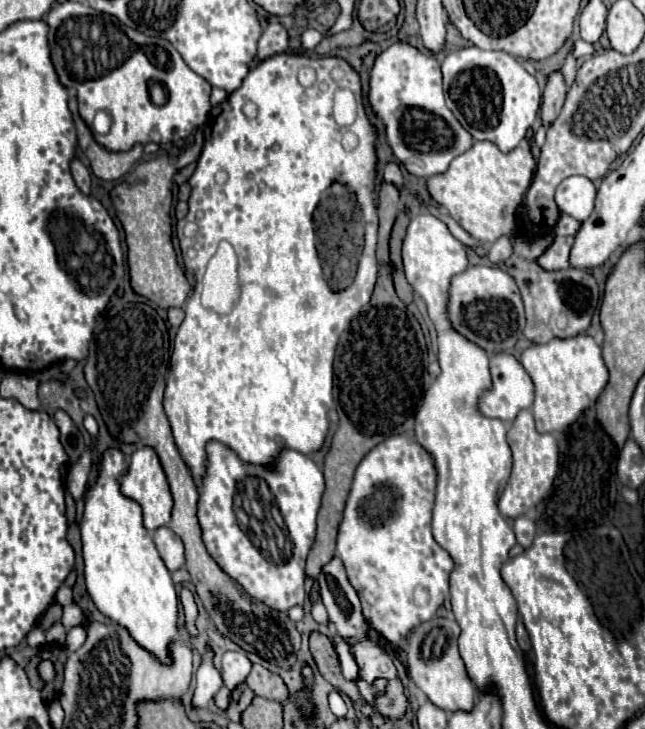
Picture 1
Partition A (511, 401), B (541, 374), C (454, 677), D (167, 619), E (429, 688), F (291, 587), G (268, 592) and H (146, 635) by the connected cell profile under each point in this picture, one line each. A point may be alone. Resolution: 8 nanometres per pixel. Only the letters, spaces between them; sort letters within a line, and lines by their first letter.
A
B
C E
D H
F G

